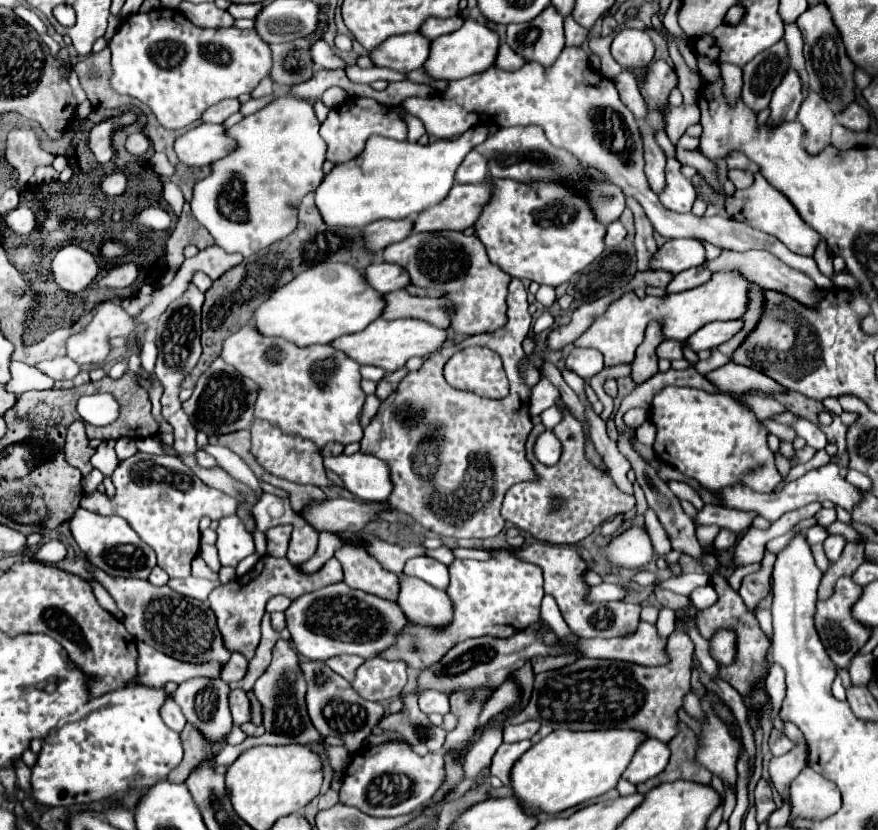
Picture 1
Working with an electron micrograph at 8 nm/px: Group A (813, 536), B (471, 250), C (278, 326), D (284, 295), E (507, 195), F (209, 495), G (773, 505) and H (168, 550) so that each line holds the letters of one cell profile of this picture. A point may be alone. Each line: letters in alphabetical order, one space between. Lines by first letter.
A
B
C D
E
F H
G

